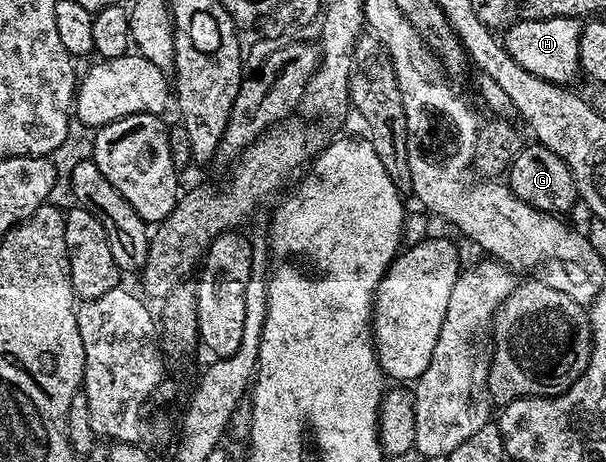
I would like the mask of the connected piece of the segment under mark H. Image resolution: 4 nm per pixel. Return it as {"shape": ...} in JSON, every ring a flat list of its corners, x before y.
{"shape":[[554,16,551,19,526,18,514,21,502,35,503,46,519,68,532,76,567,86,580,71,580,38,584,21,575,16]]}

